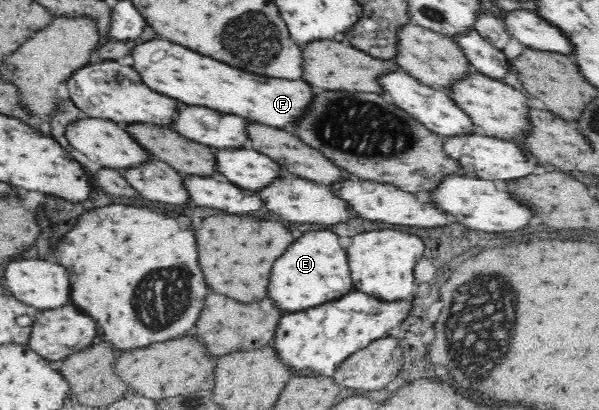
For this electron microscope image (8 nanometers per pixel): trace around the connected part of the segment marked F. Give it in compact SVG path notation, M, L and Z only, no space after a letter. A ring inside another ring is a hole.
M154 39L148 43L136 45L132 51L134 66L140 69L144 81L178 101L188 105L210 107L222 113L232 113L240 117L254 119L258 123L286 129L296 127L300 119L304 119L312 103L316 99L316 91L304 79L284 79L284 77L266 77L252 73L252 70L240 69L240 66L228 65L224 61L216 61L214 57L200 55L192 49L184 49L182 45L170 43L166 39Z

